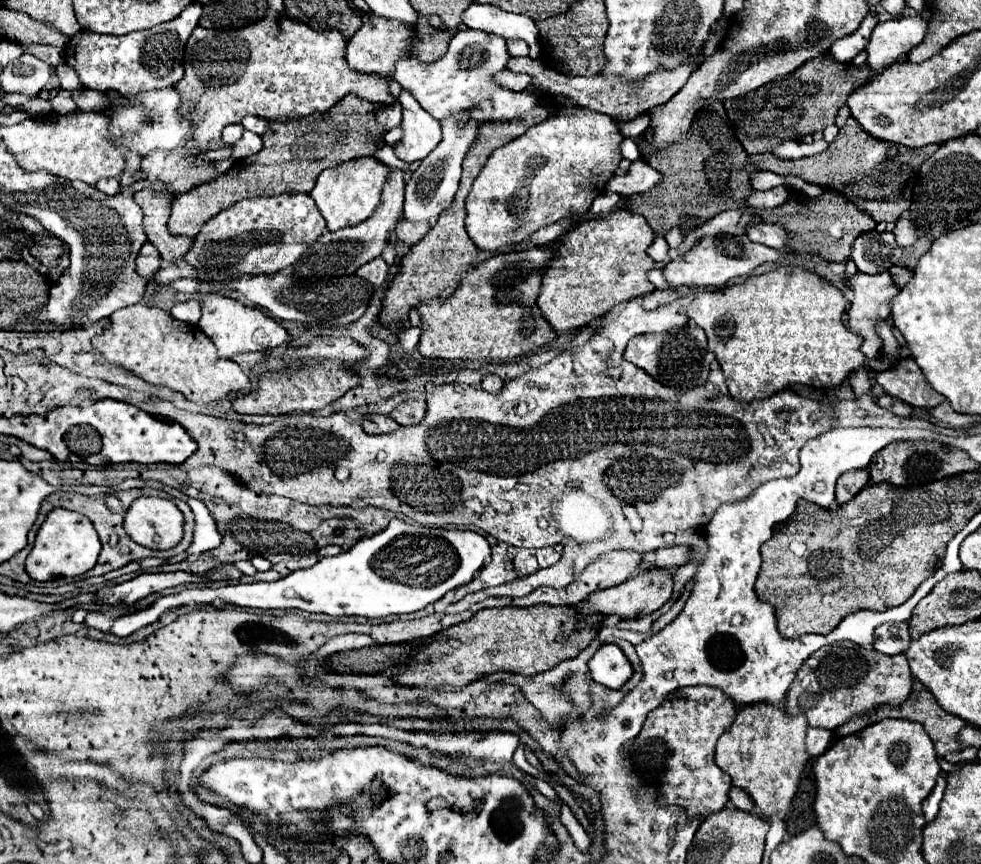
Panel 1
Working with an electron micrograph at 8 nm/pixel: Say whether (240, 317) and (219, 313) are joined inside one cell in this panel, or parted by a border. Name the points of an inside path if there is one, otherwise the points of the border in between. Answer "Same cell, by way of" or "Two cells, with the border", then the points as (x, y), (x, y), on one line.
Same cell, by way of (229, 314)

